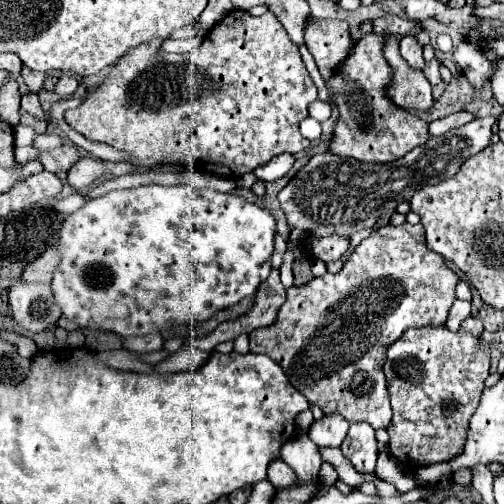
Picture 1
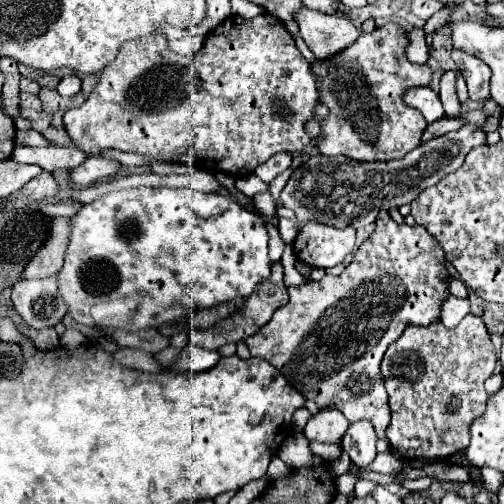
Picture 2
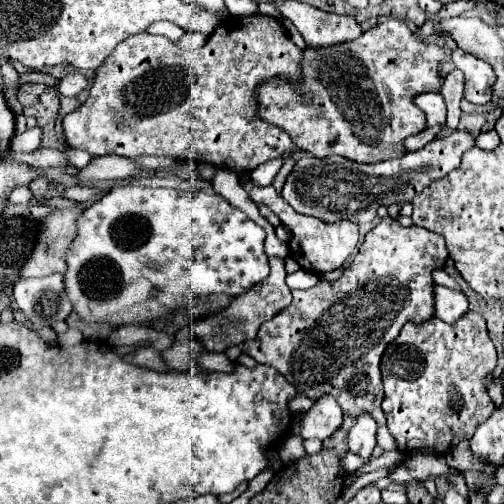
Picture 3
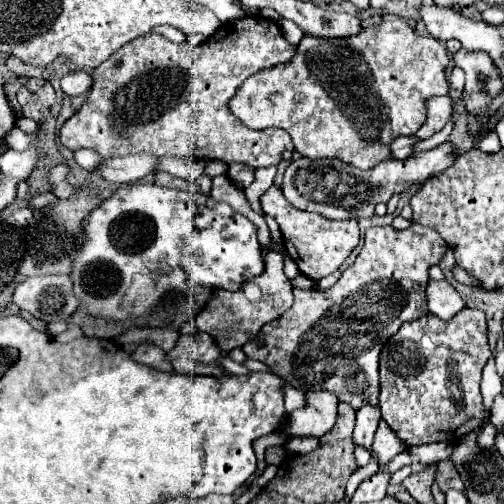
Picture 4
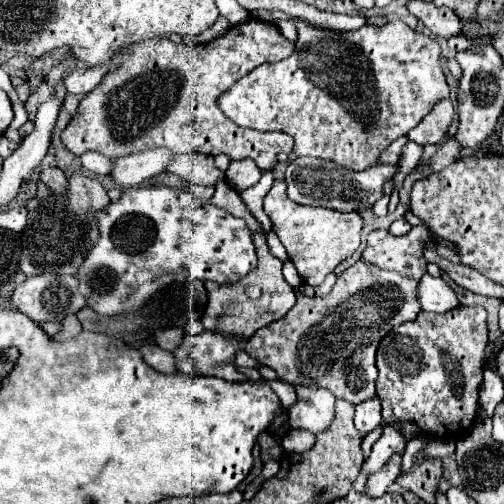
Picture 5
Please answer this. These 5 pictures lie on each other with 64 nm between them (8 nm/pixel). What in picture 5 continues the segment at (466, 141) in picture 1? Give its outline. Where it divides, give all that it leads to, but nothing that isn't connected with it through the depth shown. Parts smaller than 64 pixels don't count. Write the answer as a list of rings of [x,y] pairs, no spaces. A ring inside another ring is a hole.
[[[296,158],[286,168],[286,182],[288,182],[288,196],[290,200],[298,200],[298,204],[310,204],[310,206],[324,206],[334,208],[340,212],[364,212],[374,206],[376,200],[382,196],[382,184],[384,180],[392,178],[396,174],[396,166],[372,166],[364,172],[354,172],[340,168],[338,164],[316,160],[316,158]]]

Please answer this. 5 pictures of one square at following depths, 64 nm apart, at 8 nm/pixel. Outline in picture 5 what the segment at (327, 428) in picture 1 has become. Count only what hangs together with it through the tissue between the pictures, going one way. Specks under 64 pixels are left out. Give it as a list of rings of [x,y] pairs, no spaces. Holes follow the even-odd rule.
[[[294,386],[298,400],[288,408],[290,428],[302,428],[312,434],[328,428],[334,416],[336,398],[318,386]]]

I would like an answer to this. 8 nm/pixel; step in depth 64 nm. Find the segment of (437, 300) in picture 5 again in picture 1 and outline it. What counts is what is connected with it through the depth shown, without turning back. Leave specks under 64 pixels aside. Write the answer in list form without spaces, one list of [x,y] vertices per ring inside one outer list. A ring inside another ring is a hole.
[[[454,300],[454,304],[450,306],[450,312],[448,312],[448,320],[446,320],[446,328],[456,332],[462,324],[464,318],[470,316],[470,302],[464,302],[464,300]]]

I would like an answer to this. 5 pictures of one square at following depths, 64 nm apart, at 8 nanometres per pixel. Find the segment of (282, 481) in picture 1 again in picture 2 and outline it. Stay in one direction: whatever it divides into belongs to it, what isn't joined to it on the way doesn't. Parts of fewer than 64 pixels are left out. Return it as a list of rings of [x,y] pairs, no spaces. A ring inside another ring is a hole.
[[[274,456],[272,458],[272,462],[270,462],[270,466],[268,466],[268,478],[270,480],[278,480],[278,478],[282,478],[282,476],[286,476],[290,472],[290,468],[278,458],[278,456]]]

